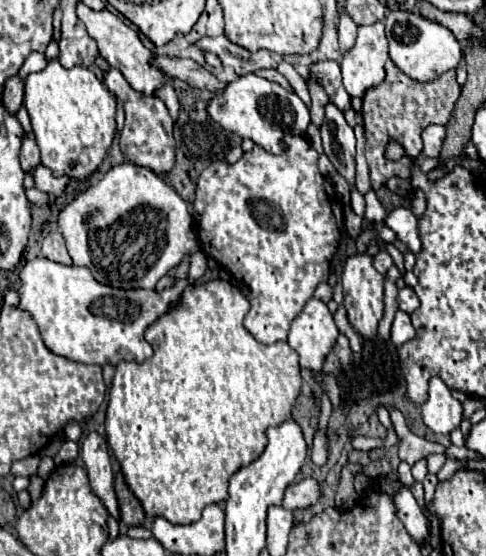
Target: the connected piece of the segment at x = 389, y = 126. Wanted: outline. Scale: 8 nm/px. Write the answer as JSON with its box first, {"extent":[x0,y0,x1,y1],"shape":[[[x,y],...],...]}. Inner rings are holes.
{"extent":[363,62,461,190],"shape":[[[387,62],[385,66],[387,76],[385,82],[373,90],[367,90],[363,96],[363,126],[365,126],[365,138],[367,148],[365,156],[371,168],[371,186],[373,190],[379,190],[385,186],[385,182],[393,176],[411,180],[411,172],[415,168],[415,160],[421,152],[421,132],[429,124],[445,126],[453,114],[453,106],[461,96],[461,86],[455,80],[455,70],[449,70],[441,74],[433,82],[417,82],[409,76],[405,76],[393,62]],[[413,108],[419,108],[419,112],[413,112]],[[389,140],[399,142],[405,148],[405,154],[401,160],[385,162],[385,146]]]}

